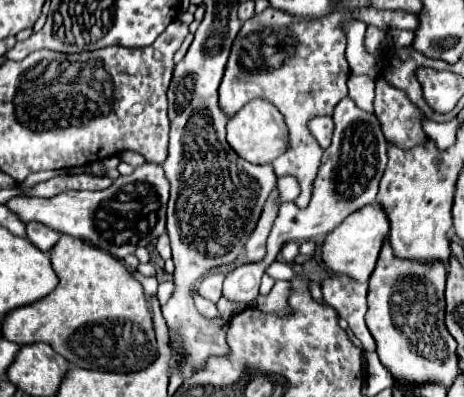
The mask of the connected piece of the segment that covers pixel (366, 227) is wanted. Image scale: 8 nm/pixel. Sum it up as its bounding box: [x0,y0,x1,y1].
[320,204,388,284]

